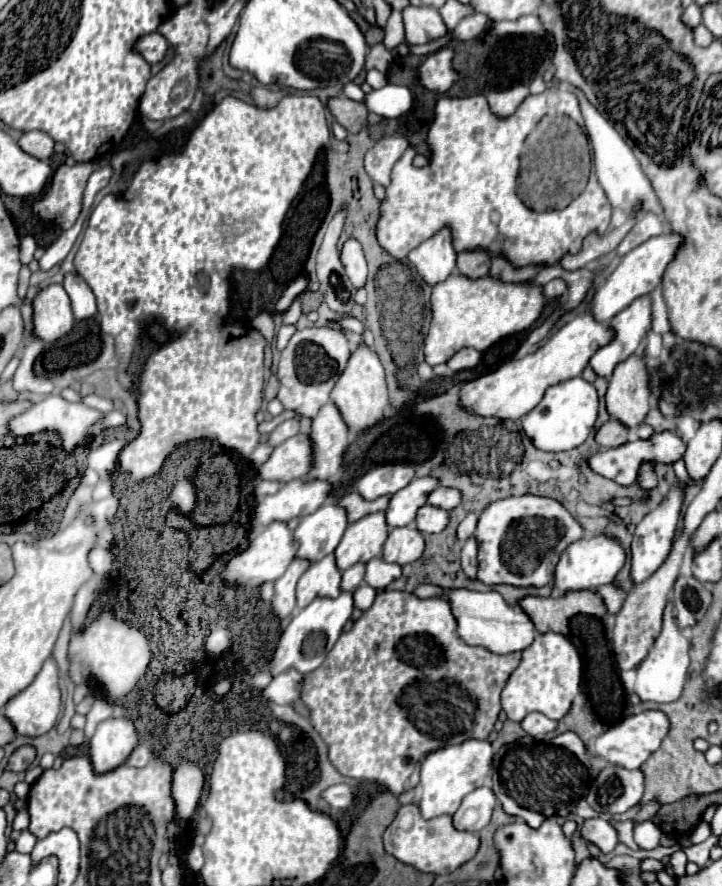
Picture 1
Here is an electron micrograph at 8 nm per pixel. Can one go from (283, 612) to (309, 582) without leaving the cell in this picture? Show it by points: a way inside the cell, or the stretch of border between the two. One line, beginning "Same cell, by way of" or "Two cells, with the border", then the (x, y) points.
Two cells, with the border (298, 609), (296, 599), (297, 584), (300, 580), (300, 577), (308, 570), (308, 567), (310, 567), (311, 563)

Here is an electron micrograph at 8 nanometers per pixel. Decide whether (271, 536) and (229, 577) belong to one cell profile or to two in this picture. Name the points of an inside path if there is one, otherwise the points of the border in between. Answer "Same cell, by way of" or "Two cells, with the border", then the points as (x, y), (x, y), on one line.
Same cell, by way of (250, 560)

